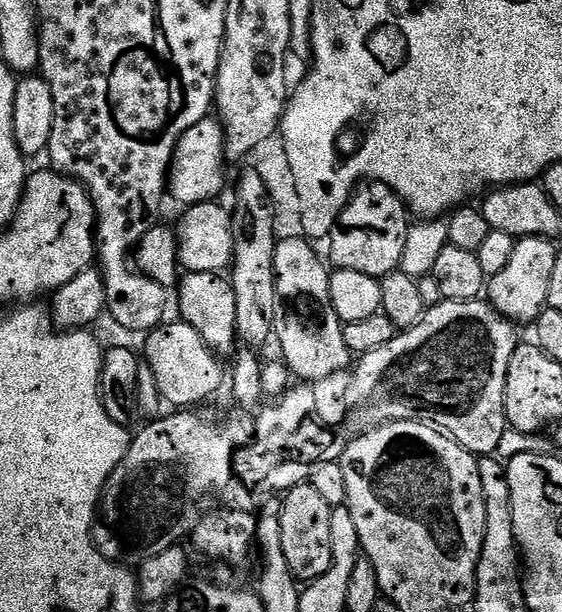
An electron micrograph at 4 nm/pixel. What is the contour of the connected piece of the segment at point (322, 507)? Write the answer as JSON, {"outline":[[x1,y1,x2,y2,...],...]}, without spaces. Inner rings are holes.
{"outline":[[308,484,293,486,284,495,281,502,281,528,283,532,283,552,287,555,287,564,291,568,291,572,297,577,298,583,308,584,315,580,319,580,332,564,332,548,331,548,331,516,334,507,327,504,327,500,323,500,323,496,319,496,319,492,315,492,315,488]]}

